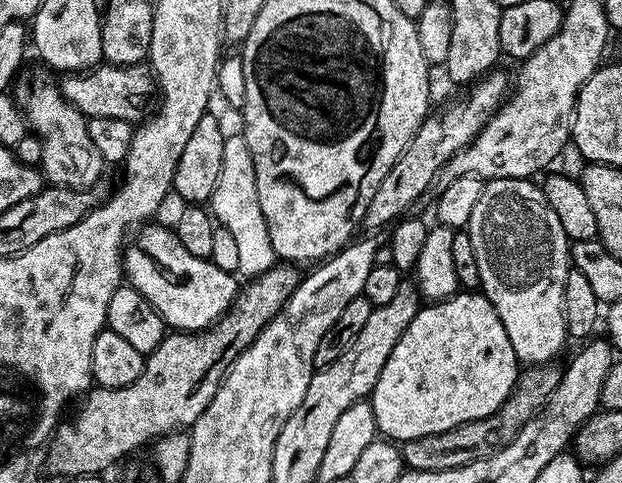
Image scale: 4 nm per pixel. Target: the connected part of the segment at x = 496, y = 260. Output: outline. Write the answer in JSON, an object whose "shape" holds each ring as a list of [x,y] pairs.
{"shape":[[[514,177],[488,180],[482,194],[478,194],[478,202],[466,225],[478,258],[479,291],[494,306],[502,326],[506,326],[506,338],[510,338],[510,346],[514,346],[516,359],[524,366],[553,363],[564,343],[570,340],[564,317],[570,241],[566,230],[562,230],[562,222],[558,222],[558,214],[554,214],[550,202],[546,202],[543,187],[532,183],[536,182]]]}

